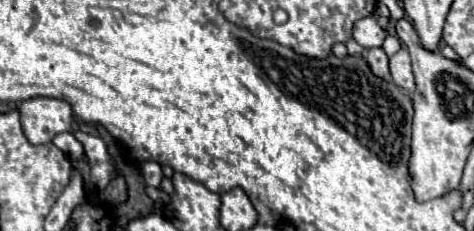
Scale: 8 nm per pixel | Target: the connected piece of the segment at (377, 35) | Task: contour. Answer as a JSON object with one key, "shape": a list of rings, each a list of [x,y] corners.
{"shape":[[[363,17],[359,19],[355,25],[353,25],[353,39],[365,47],[365,49],[371,49],[371,47],[381,47],[383,45],[383,39],[385,39],[385,31],[377,25],[375,17]]]}

